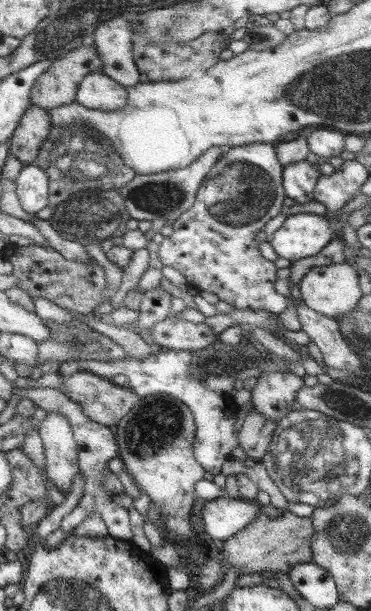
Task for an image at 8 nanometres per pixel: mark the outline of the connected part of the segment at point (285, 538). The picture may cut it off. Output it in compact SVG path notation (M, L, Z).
M271 505L261 506L260 511L253 524L225 541L222 554L230 567L235 565L245 569L244 574L262 571L288 573L291 566L312 561L315 527L311 518L297 517L287 510L276 509Z

